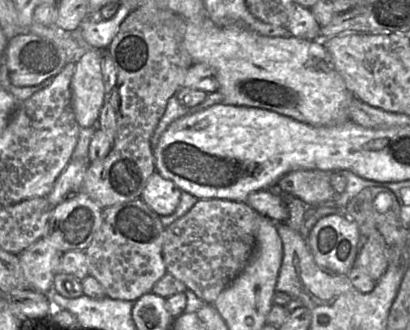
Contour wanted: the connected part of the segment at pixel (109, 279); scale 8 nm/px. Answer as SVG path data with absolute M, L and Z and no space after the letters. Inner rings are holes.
M140 198L103 208L101 225L84 251L89 274L103 286L108 297L134 302L142 295L152 292L155 283L167 273L163 258L164 237L165 227L160 216Z

